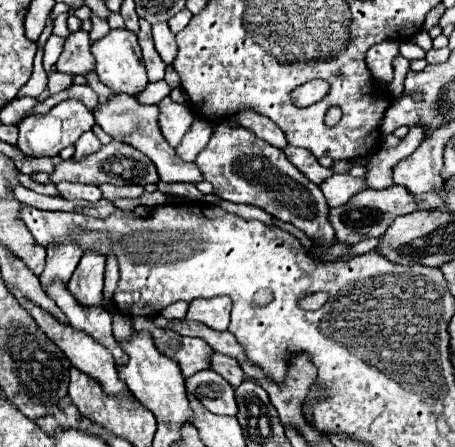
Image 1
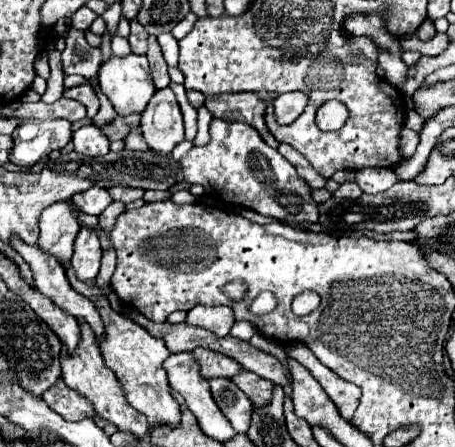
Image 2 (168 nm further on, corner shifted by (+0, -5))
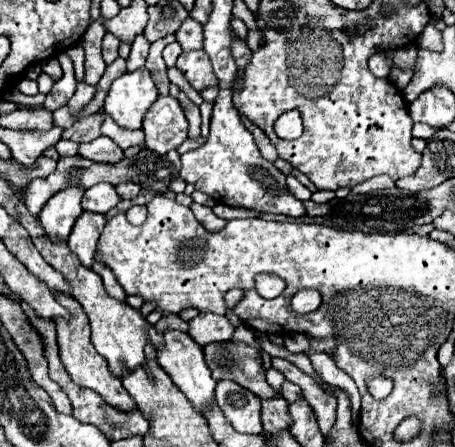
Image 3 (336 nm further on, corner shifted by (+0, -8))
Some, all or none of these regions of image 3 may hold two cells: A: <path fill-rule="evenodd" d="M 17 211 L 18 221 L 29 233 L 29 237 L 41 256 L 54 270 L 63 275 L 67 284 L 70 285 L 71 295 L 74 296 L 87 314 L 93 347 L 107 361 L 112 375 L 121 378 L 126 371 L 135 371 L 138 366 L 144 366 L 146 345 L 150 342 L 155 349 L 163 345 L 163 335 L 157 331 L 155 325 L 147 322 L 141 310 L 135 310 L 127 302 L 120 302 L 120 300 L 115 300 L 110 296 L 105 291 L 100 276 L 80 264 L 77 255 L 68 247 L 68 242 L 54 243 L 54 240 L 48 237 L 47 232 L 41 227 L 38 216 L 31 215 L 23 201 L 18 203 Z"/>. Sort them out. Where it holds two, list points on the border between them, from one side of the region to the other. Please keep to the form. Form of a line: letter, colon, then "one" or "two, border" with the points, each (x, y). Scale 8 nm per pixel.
A: one

